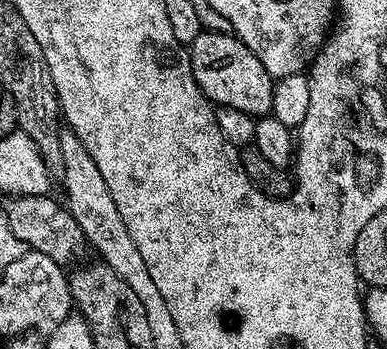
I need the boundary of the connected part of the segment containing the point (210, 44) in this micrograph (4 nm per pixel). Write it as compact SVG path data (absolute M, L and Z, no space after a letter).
M203 29L196 41L189 44L188 50L192 73L211 104L218 107L230 106L253 117L270 114L276 81L268 69L260 65L260 57L256 57L248 45L241 43L237 35Z

